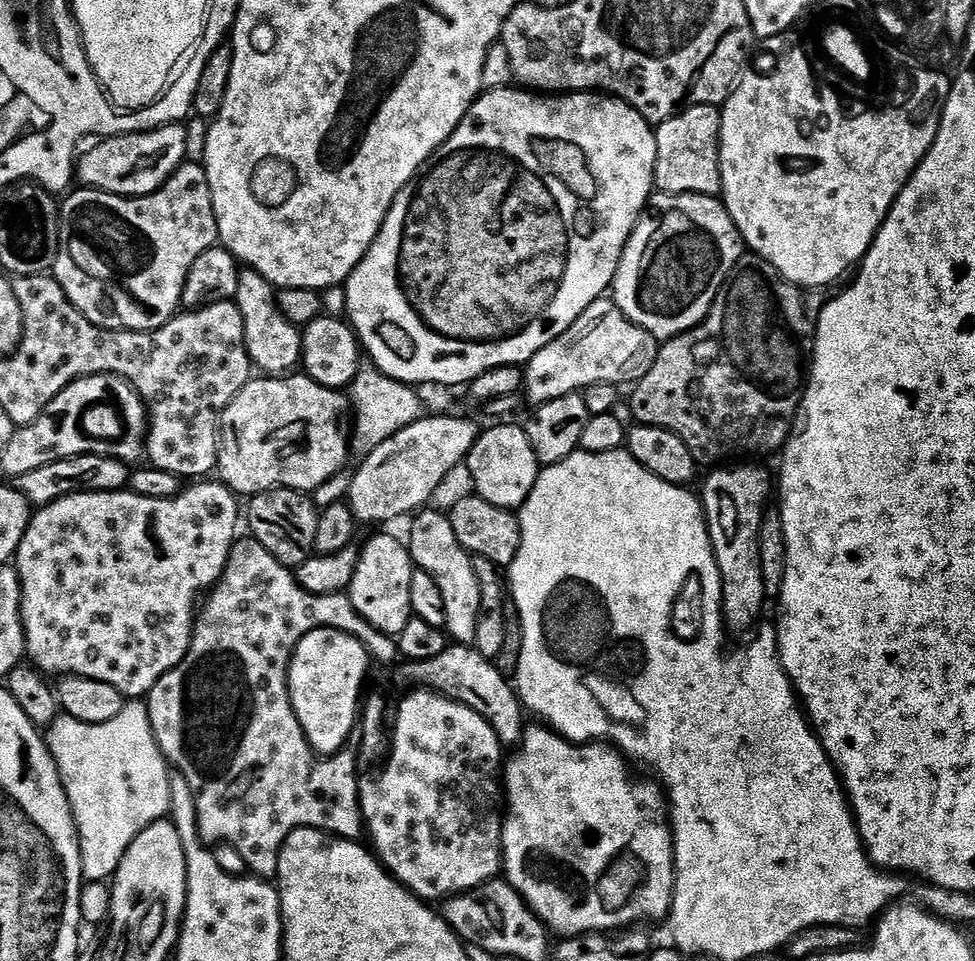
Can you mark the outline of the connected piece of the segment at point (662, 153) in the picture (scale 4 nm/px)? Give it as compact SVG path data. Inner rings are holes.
M692 104L689 108L681 107L680 113L668 114L659 125L655 125L656 134L656 170L654 173L654 184L659 191L677 192L687 191L697 177L702 184L719 185L720 182L720 114L721 109L712 104Z

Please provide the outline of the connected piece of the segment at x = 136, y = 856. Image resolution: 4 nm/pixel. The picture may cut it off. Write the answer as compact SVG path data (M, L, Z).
M161 818L137 834L122 854L110 887L110 895L116 900L172 900L172 932L180 932L187 904L187 876L184 848L171 819Z

